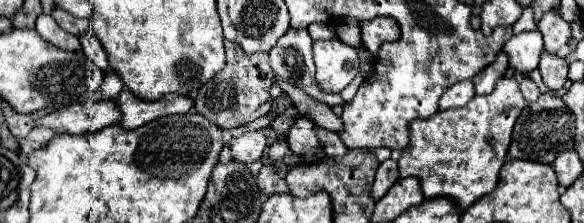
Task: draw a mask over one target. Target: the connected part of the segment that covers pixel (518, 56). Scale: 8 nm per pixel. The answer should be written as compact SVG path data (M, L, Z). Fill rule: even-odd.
M529 31L521 35L513 35L503 51L509 57L509 67L523 77L529 77L533 69L537 69L541 53L543 53L543 37L539 31Z

